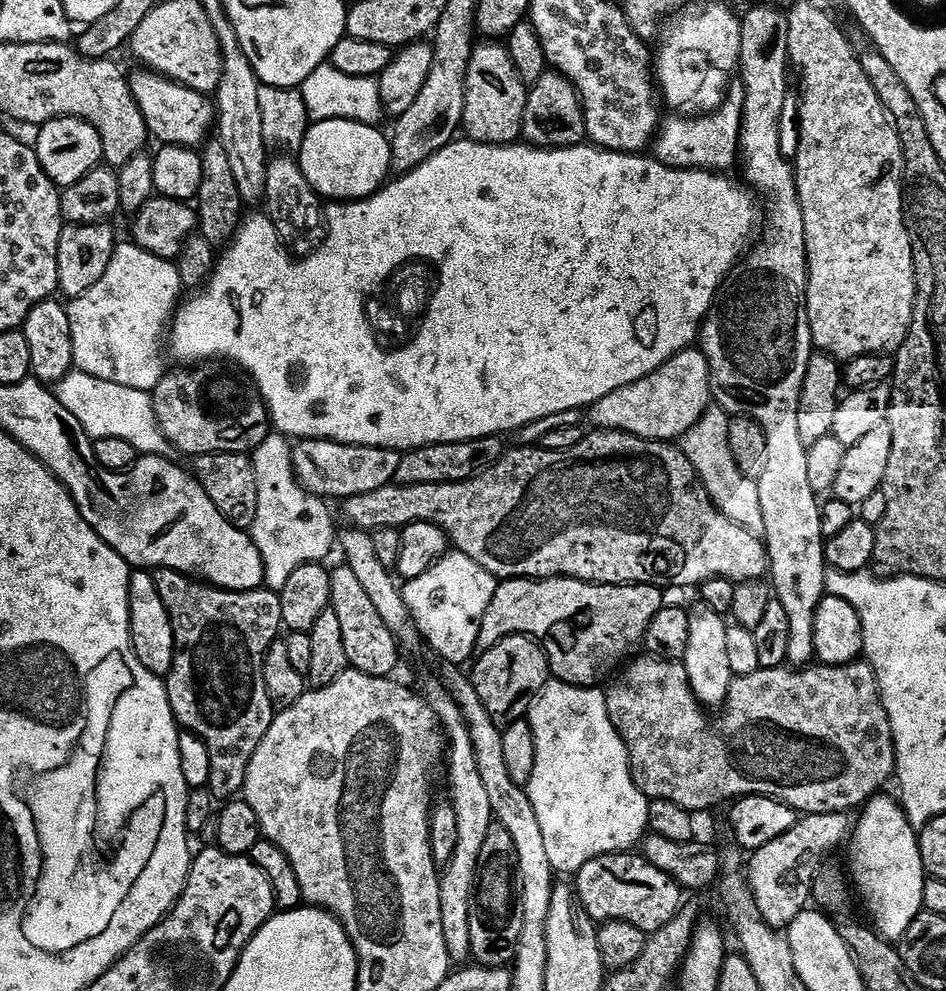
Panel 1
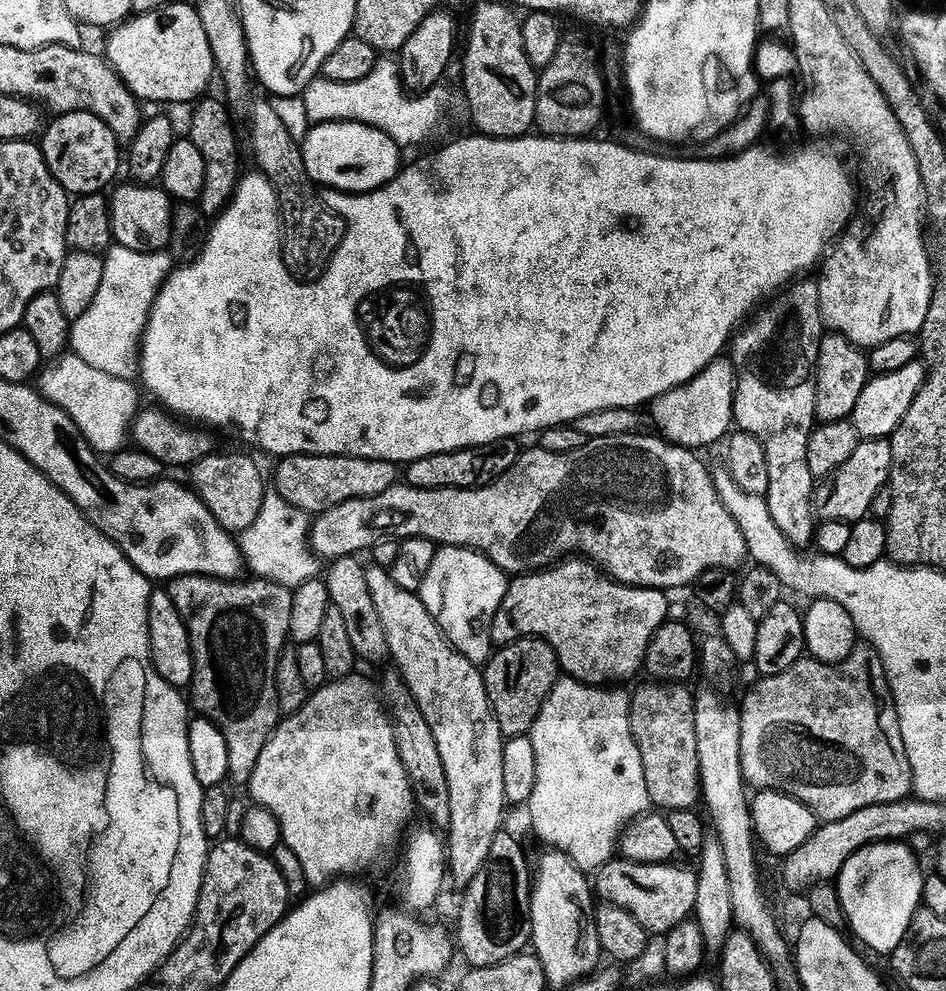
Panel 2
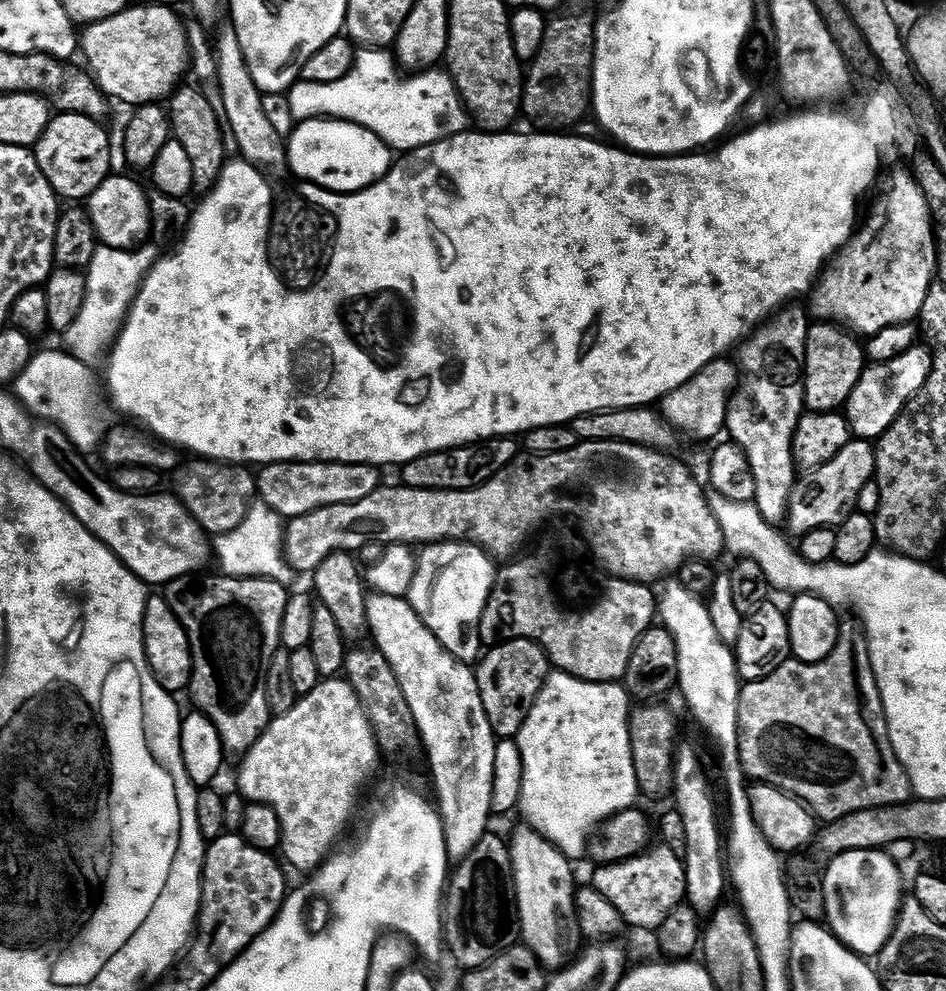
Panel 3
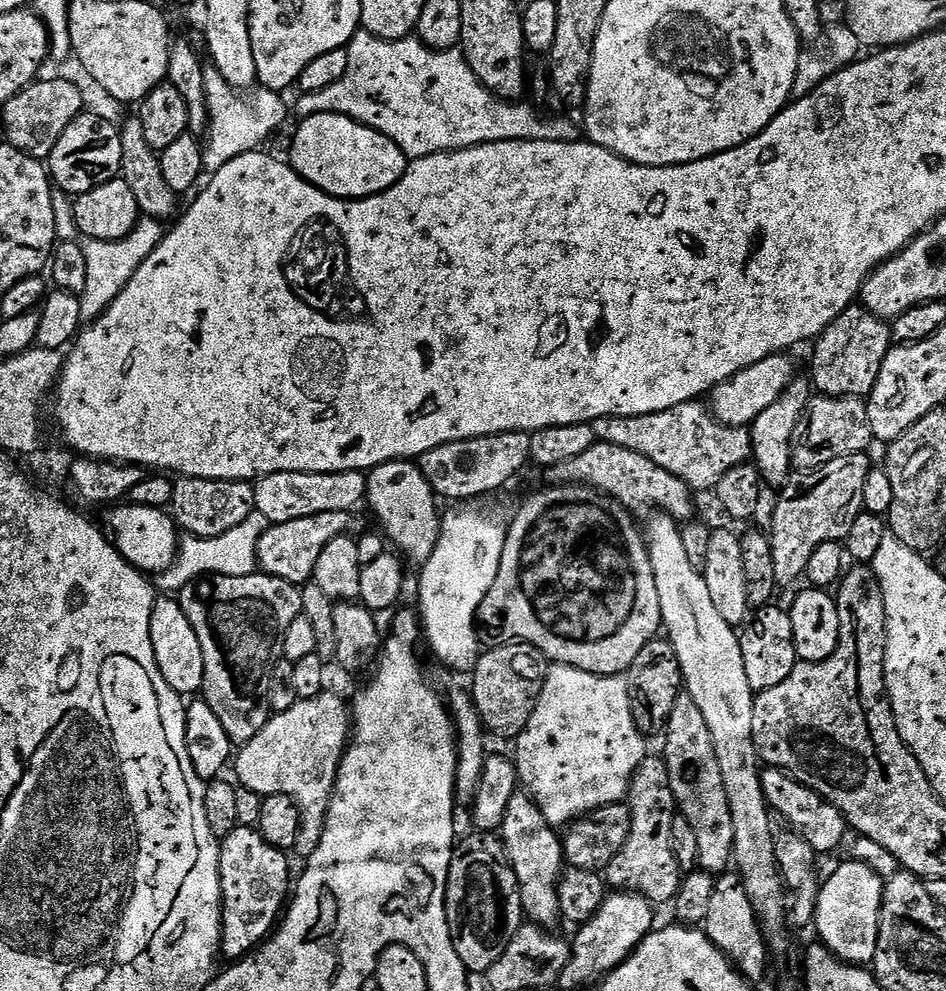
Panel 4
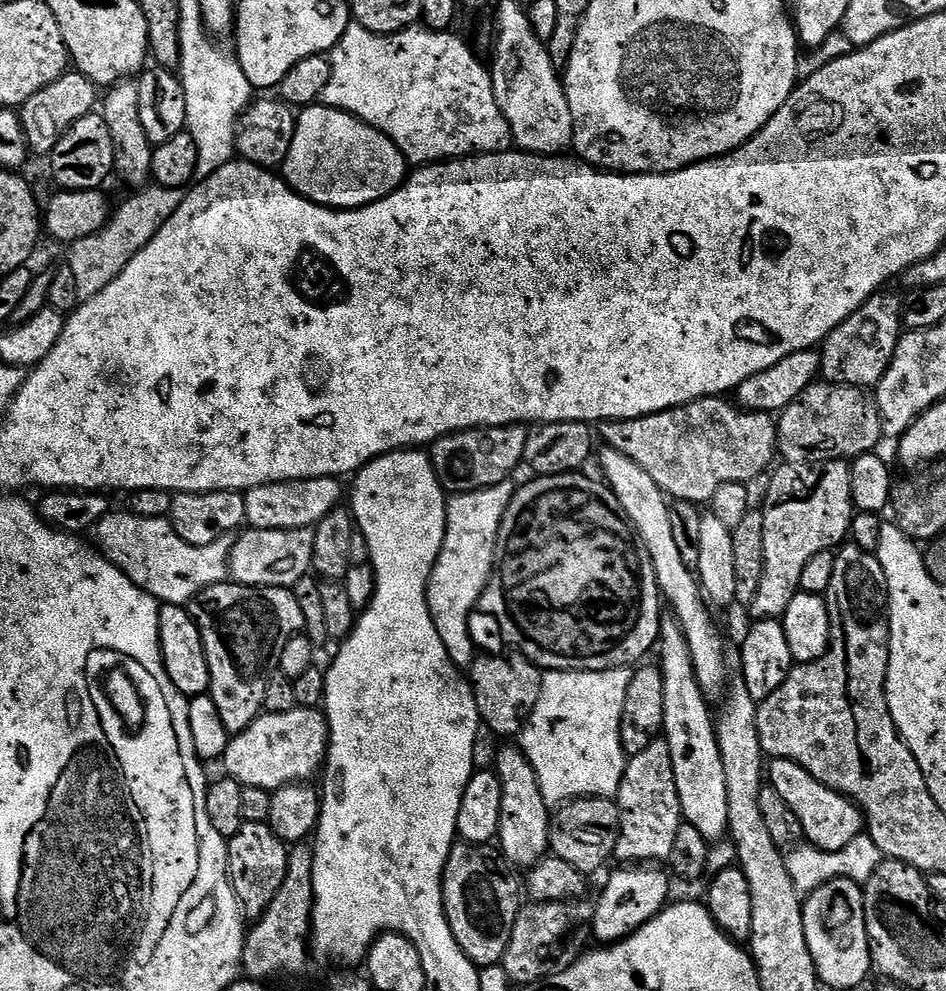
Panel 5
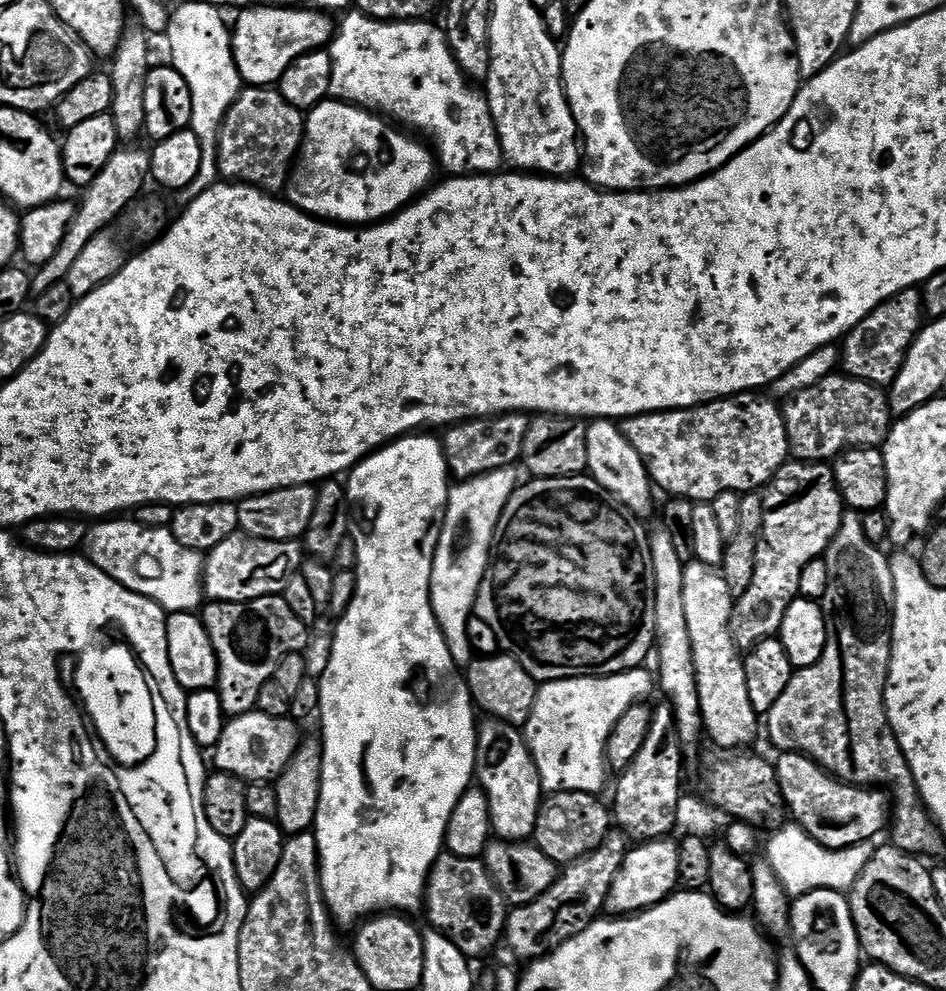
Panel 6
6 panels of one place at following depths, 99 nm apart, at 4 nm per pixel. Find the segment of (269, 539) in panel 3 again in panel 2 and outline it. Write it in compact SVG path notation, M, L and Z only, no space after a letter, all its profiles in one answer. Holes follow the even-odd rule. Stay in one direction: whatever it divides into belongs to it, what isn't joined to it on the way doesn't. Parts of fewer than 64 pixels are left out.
M275 490L265 495L254 526L243 532L238 543L247 571L252 571L249 573L253 577L268 580L271 584L281 584L286 589L295 590L321 575L321 561L310 543L309 513L290 506L290 502L283 500Z

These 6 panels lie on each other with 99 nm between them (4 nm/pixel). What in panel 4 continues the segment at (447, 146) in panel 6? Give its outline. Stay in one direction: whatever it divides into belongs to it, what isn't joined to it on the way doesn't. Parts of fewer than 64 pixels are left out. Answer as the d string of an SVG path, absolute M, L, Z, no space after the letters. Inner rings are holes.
M363 30L346 47L346 74L326 90L303 93L296 104L297 117L323 112L349 116L390 138L412 160L490 142L561 140L574 144L581 139L577 121L547 120L524 102L512 103L493 94L475 76L460 50L428 48L418 38L379 40Z

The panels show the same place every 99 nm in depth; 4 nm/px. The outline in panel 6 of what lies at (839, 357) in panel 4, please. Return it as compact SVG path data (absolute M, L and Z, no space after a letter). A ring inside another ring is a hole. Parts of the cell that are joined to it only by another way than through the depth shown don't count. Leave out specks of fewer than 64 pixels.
M907 288L892 296L884 304L880 304L858 326L854 326L847 336L843 337L842 347L840 348L839 367L843 375L853 376L862 382L870 382L877 386L890 386L902 366L902 362L908 353L908 347L916 339L922 327L922 305L920 303L920 294L916 288Z

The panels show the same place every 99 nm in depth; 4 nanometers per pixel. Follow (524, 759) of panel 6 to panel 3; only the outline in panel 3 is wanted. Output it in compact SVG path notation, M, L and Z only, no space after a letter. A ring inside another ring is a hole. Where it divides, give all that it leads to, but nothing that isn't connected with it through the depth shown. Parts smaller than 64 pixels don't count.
M531 826L520 828L510 836L510 847L523 943L549 969L559 970L580 955L586 940L576 913L578 883L572 873L573 861Z

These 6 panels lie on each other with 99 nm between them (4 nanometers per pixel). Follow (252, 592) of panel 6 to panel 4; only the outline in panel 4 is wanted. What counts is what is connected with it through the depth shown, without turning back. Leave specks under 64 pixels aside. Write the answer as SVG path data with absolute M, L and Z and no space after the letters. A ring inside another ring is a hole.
M327 512L306 518L294 518L294 522L271 525L258 542L256 562L259 571L263 575L282 578L297 586L309 583L314 574L314 566L318 566L322 550L326 550L326 546L334 542L334 538L355 533L354 517L352 512Z

